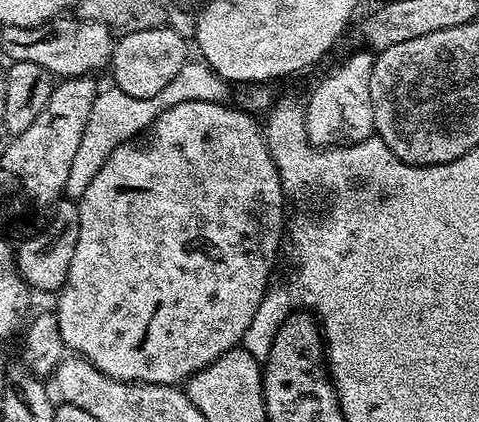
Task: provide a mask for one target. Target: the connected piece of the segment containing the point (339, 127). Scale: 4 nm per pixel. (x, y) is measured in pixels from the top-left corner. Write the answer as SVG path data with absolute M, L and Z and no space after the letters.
M367 50L357 52L335 67L325 78L321 79L305 100L305 131L314 146L331 148L344 144L357 145L362 140L374 135L374 109L371 103L371 68L374 55Z

